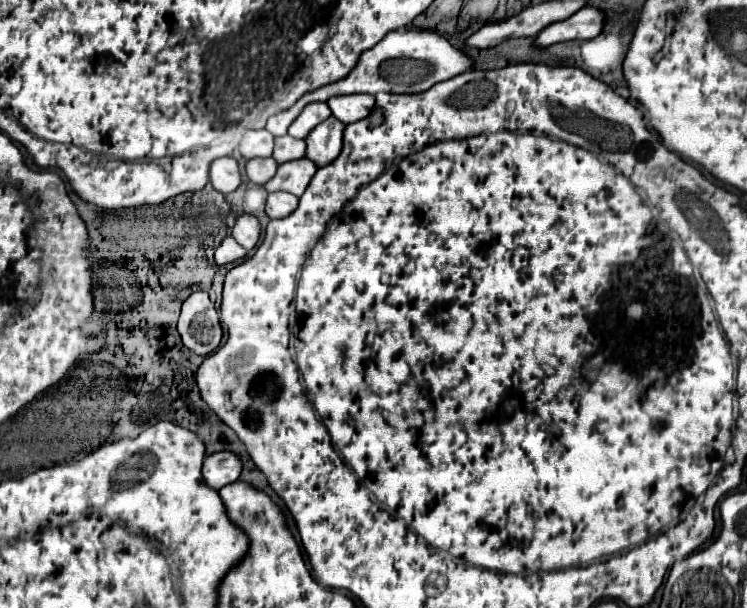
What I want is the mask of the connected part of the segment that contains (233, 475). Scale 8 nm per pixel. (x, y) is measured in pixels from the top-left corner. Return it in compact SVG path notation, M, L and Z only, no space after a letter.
M230 450L210 454L204 460L204 468L202 468L206 484L214 490L220 490L222 486L236 482L240 472L242 472L242 460L238 454Z

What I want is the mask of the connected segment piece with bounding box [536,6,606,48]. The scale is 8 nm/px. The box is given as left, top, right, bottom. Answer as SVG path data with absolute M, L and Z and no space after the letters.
M584 6L576 14L572 14L566 20L554 22L546 26L536 36L536 46L550 46L556 42L568 42L568 40L592 40L596 38L606 24L606 14L600 8Z

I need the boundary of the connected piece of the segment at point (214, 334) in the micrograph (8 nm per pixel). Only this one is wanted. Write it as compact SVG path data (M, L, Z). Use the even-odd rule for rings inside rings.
M194 292L184 300L178 334L182 336L184 346L200 356L208 356L220 346L224 336L220 316L206 292Z

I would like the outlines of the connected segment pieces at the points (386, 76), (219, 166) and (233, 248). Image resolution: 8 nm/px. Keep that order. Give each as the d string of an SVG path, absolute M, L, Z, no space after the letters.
M394 30L388 32L370 52L362 54L362 60L358 62L358 68L350 72L346 80L340 80L338 84L330 84L326 88L318 88L318 92L310 92L302 96L290 110L284 110L282 114L276 114L268 120L266 130L274 136L286 136L288 126L296 120L300 110L306 104L312 102L328 102L332 96L342 94L376 94L376 92L392 92L392 94L418 94L426 92L426 88L432 88L438 82L450 80L458 74L464 74L474 68L474 60L454 48L444 36L430 32L430 30Z
M224 156L212 162L210 182L220 192L234 192L242 184L238 162L232 156Z
M228 236L228 238L222 240L222 244L218 246L214 256L216 256L218 266L226 266L226 264L232 264L232 262L238 262L238 260L246 258L246 254L248 252L232 236Z

